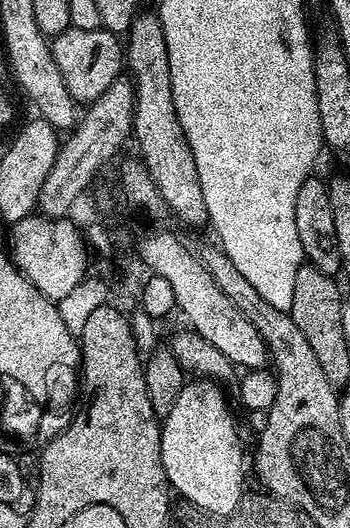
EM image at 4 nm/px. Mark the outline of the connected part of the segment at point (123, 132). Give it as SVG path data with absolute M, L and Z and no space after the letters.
M120 79L109 83L109 88L97 95L97 99L90 102L82 110L81 116L78 119L78 124L75 125L71 138L62 142L57 159L53 159L53 167L49 171L49 176L45 179L45 183L41 183L41 191L39 192L39 203L37 206L38 212L44 217L66 218L67 213L75 205L75 200L82 195L83 192L92 188L91 180L95 177L95 172L102 165L107 165L119 152L123 149L123 144L126 141L130 142L133 137L133 115L135 114L135 87L130 80Z

